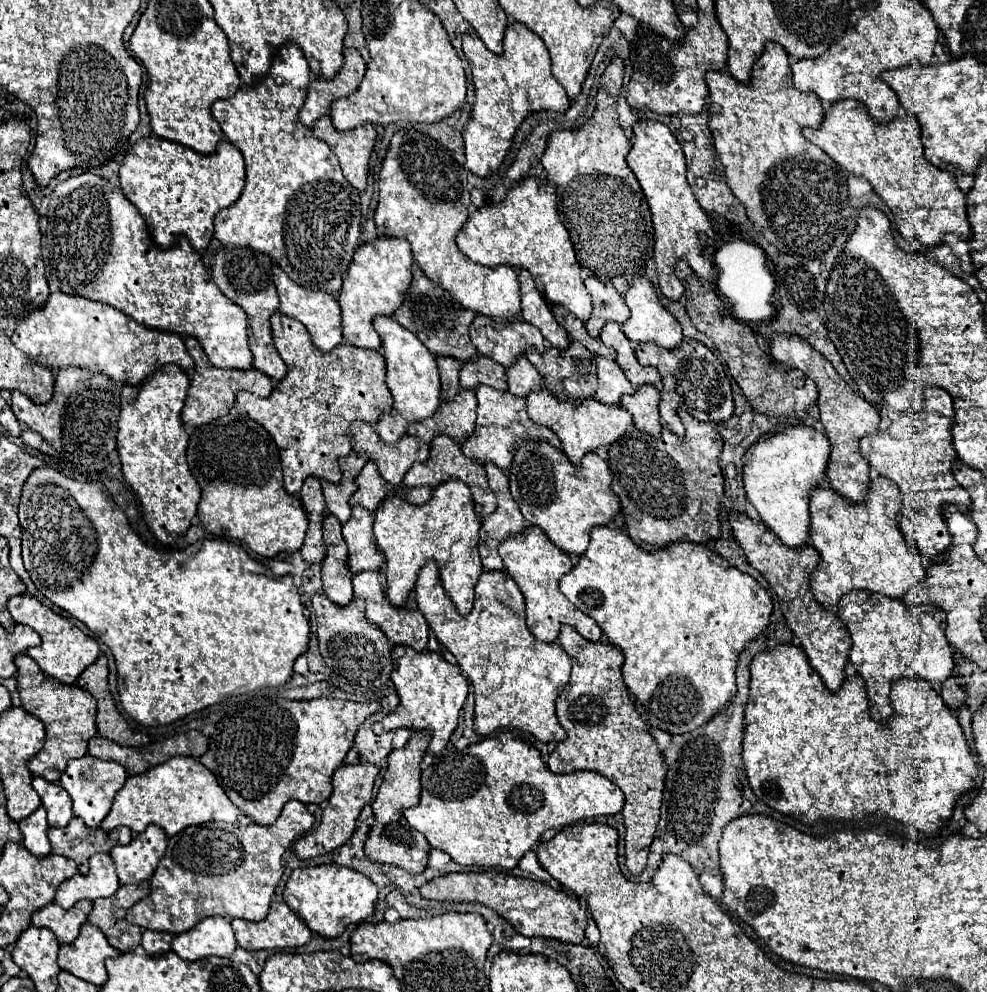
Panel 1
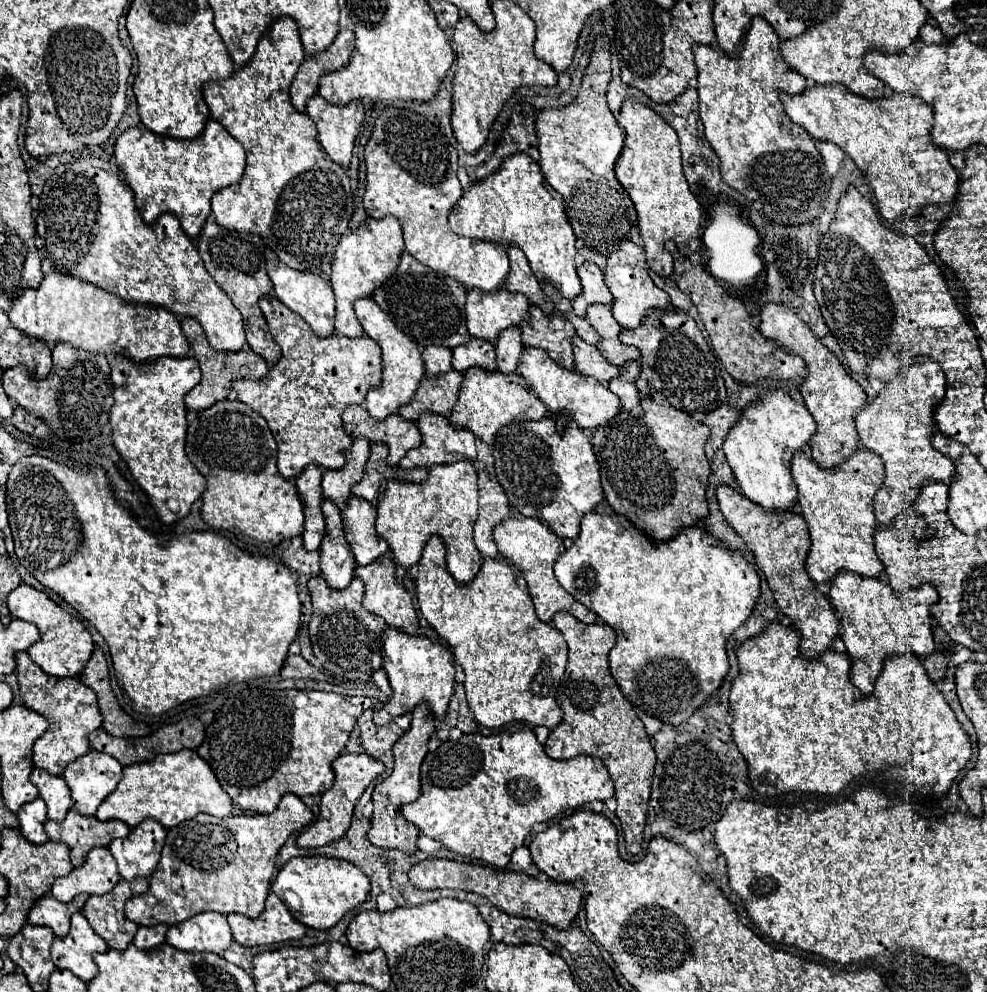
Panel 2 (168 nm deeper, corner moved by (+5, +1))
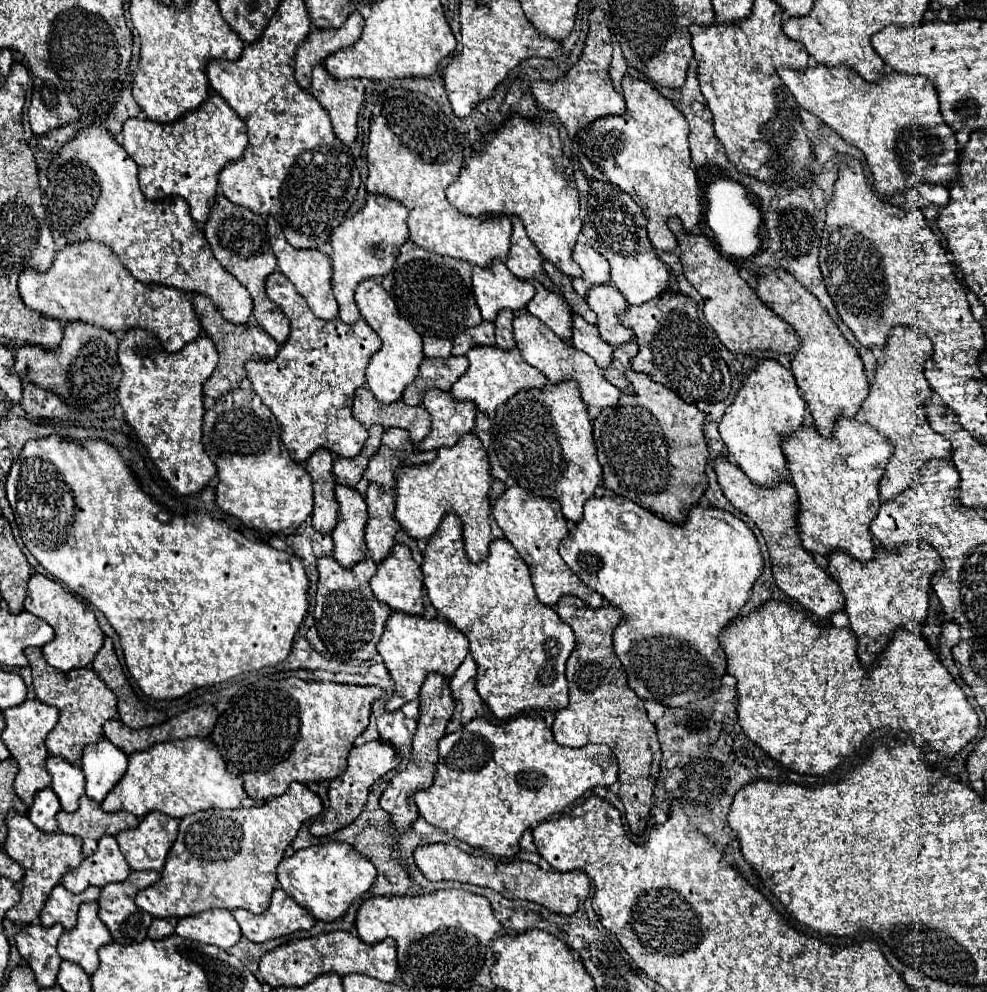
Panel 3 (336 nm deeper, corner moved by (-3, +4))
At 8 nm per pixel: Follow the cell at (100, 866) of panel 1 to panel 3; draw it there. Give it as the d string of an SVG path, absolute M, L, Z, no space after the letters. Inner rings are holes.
M103 835L97 851L91 857L85 857L75 871L63 875L61 885L71 893L81 893L89 885L103 887L107 883L121 883L129 877L129 873L131 867L119 851L115 837Z

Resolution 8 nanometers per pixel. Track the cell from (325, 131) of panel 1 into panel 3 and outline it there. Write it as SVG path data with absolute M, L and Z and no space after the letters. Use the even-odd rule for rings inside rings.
M319 63L313 71L311 93L327 109L335 135L345 145L353 143L357 137L357 115L365 93L363 83L359 79L339 83L339 79L331 79L325 65Z

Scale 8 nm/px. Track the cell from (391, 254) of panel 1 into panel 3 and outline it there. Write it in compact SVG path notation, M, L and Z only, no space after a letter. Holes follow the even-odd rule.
M367 193L365 205L361 211L357 211L353 217L345 219L335 231L331 231L331 287L335 293L335 299L339 303L339 319L345 323L355 323L359 319L359 309L355 305L353 293L359 281L369 277L381 277L387 275L393 269L393 263L399 255L401 245L409 239L407 229L407 207L387 195L375 195Z

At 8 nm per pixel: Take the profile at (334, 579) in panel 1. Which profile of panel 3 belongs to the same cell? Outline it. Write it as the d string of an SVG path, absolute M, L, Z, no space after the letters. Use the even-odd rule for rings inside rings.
M337 483L335 497L339 501L339 523L333 529L335 553L333 557L343 567L353 567L367 555L365 525L369 519L365 497L355 487L343 487Z

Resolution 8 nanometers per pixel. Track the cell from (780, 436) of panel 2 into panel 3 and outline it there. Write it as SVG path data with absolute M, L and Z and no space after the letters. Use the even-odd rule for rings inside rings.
M761 359L757 367L745 377L733 403L725 409L719 423L719 435L727 445L729 453L735 457L737 465L745 475L759 485L777 485L789 479L787 459L781 451L781 439L795 433L803 425L805 401L799 395L795 377L775 359Z

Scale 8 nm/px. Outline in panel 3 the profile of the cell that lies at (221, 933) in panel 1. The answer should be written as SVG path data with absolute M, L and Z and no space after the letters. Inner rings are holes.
M211 909L199 915L181 917L175 933L185 939L215 945L225 951L229 951L241 937L239 925L233 913L227 909Z

